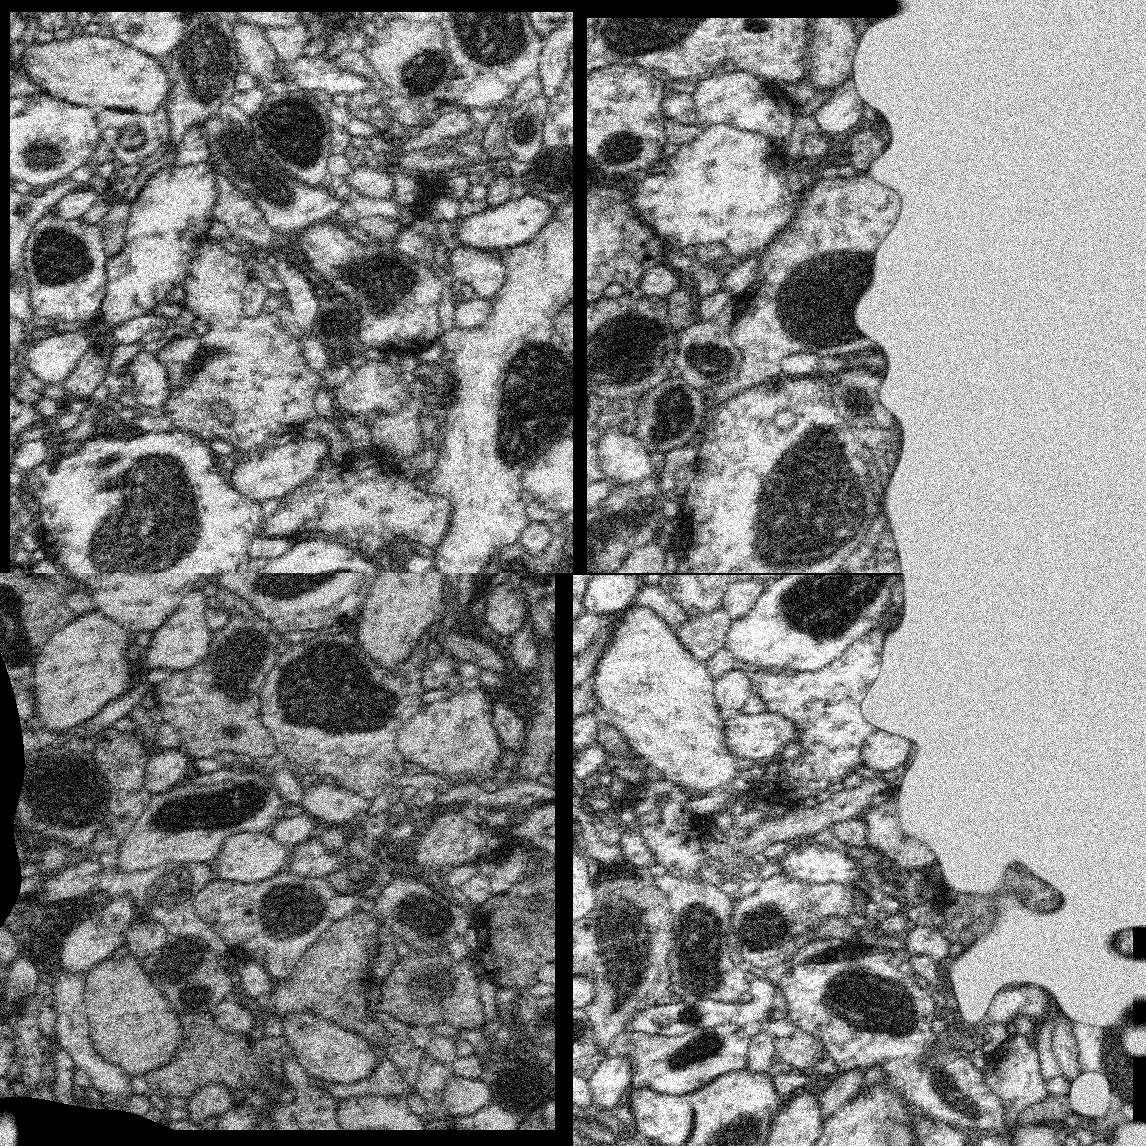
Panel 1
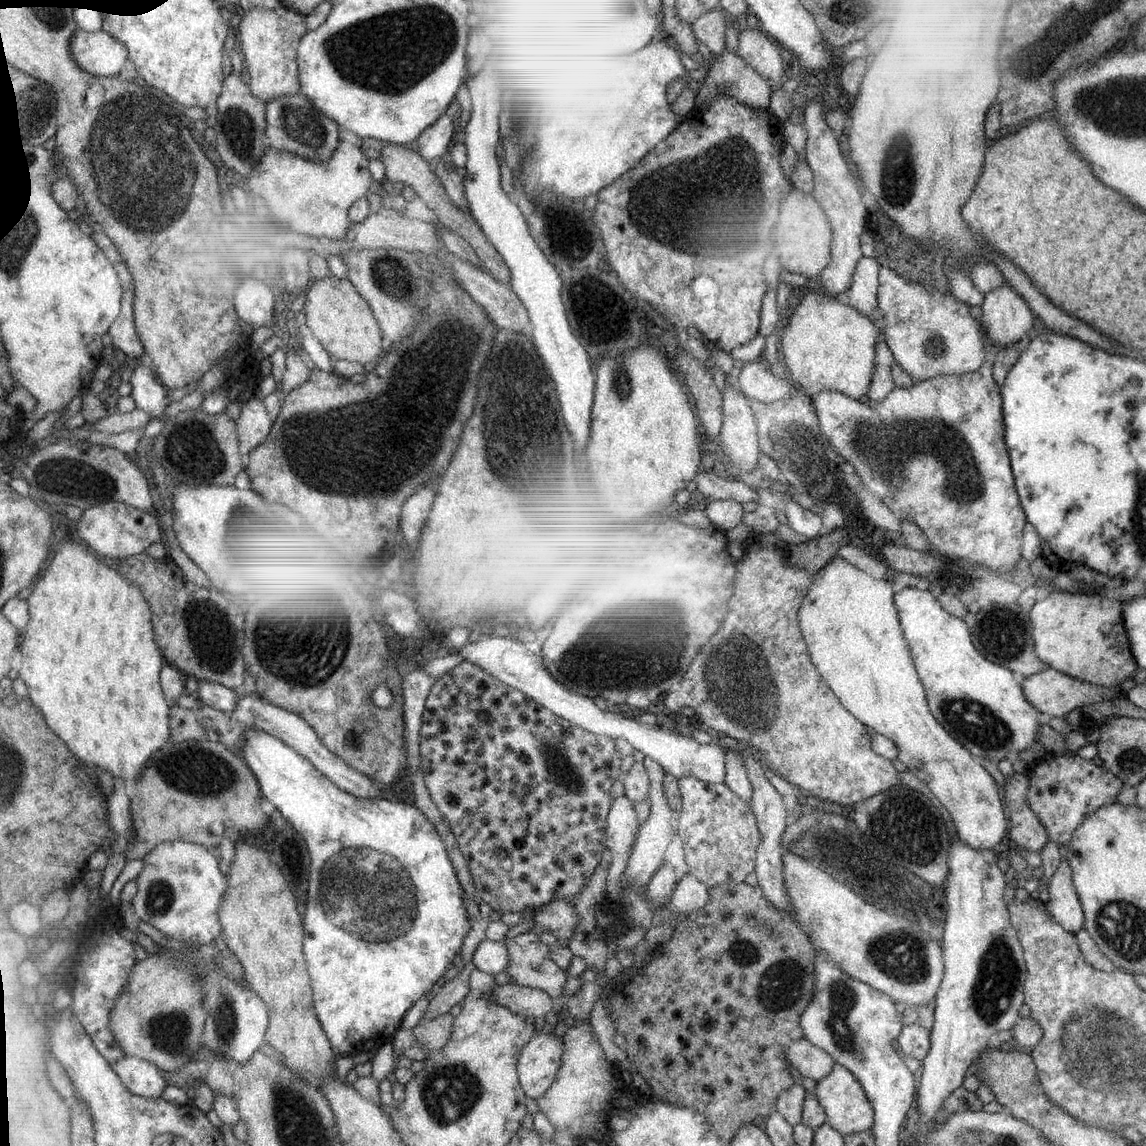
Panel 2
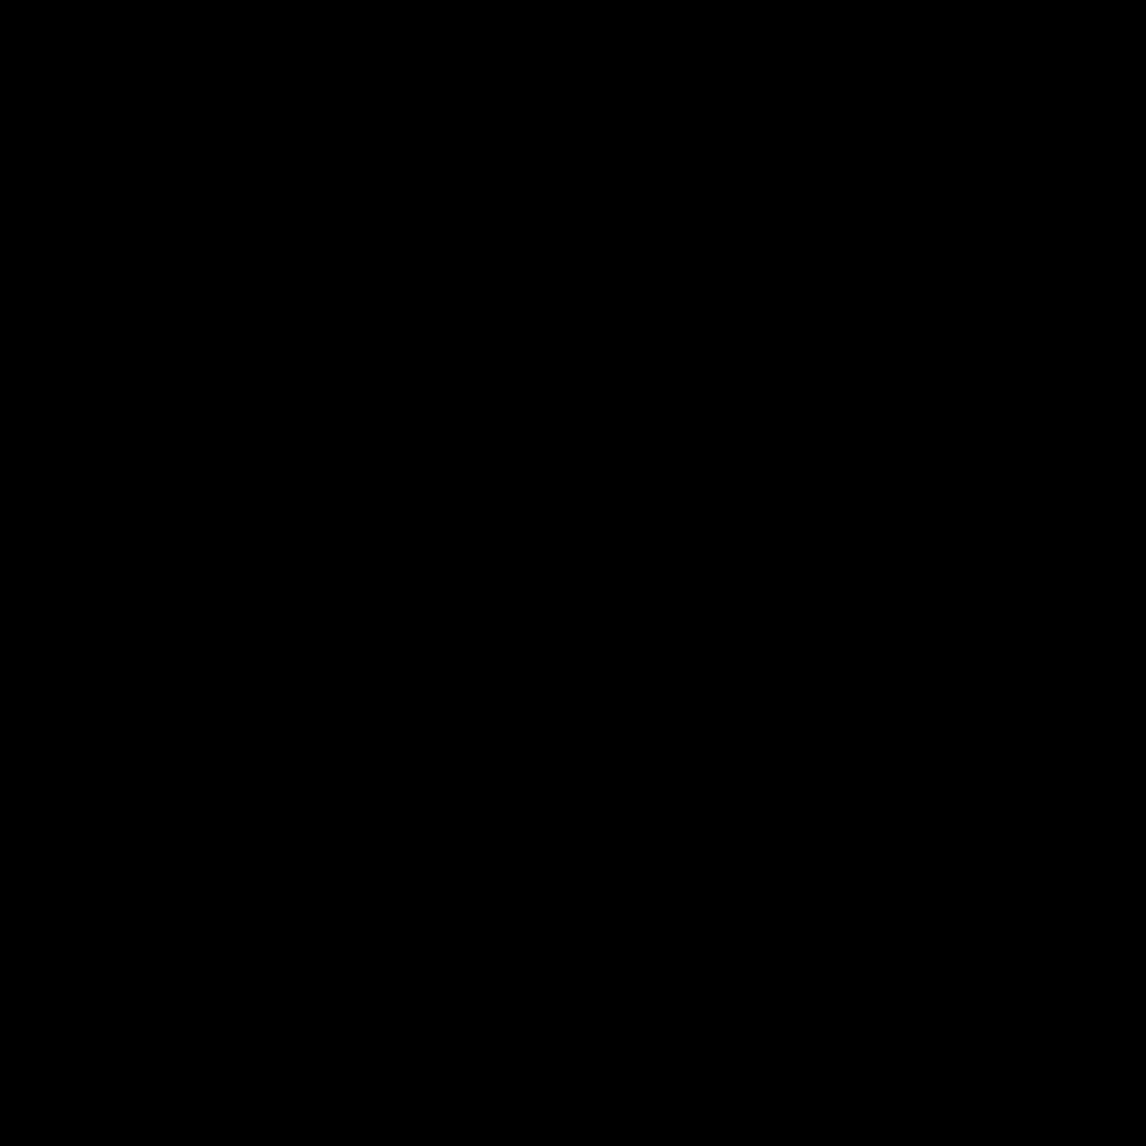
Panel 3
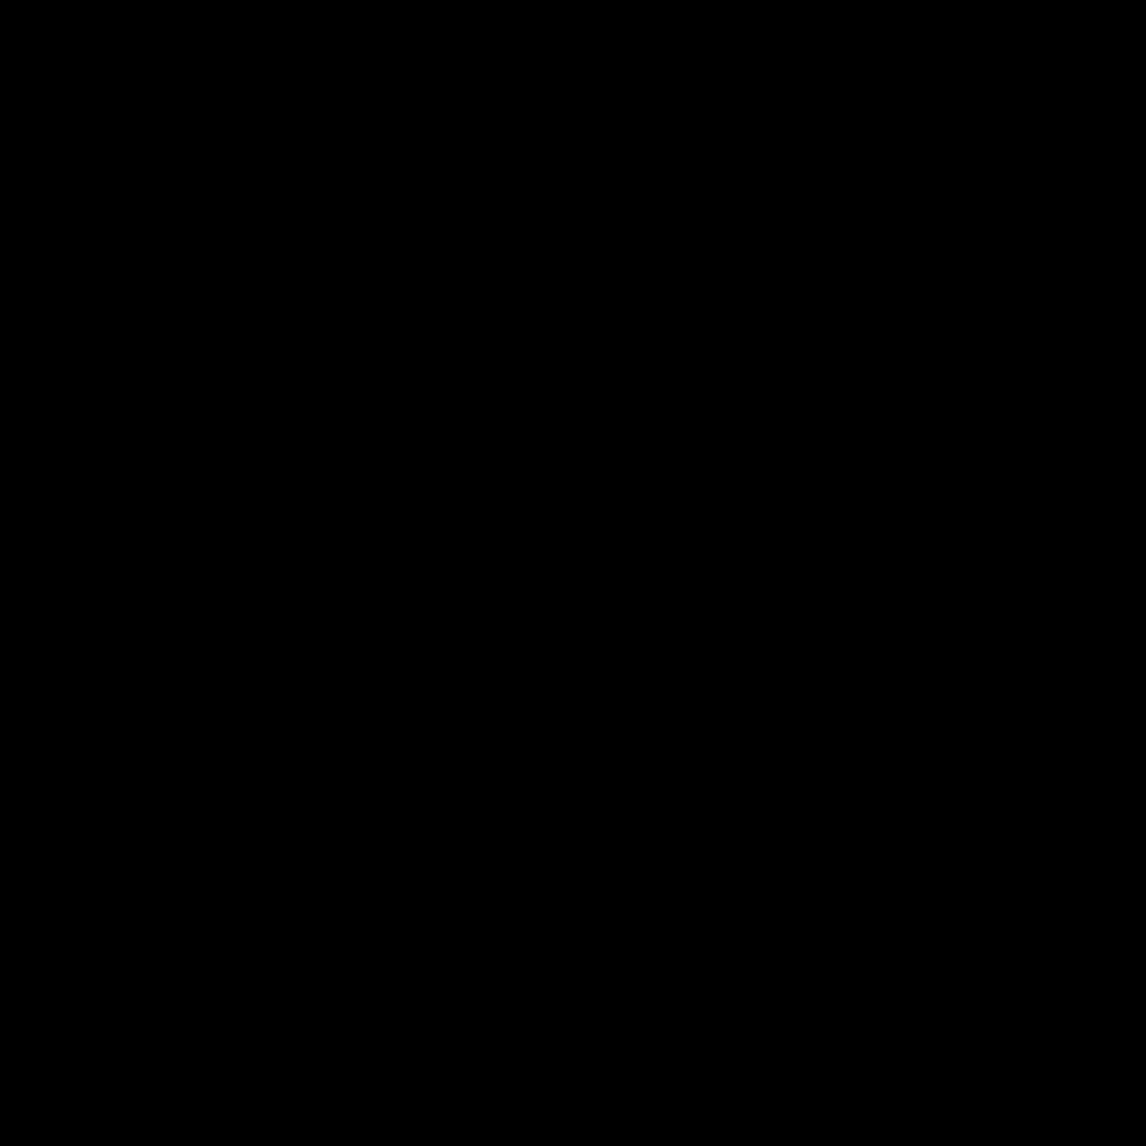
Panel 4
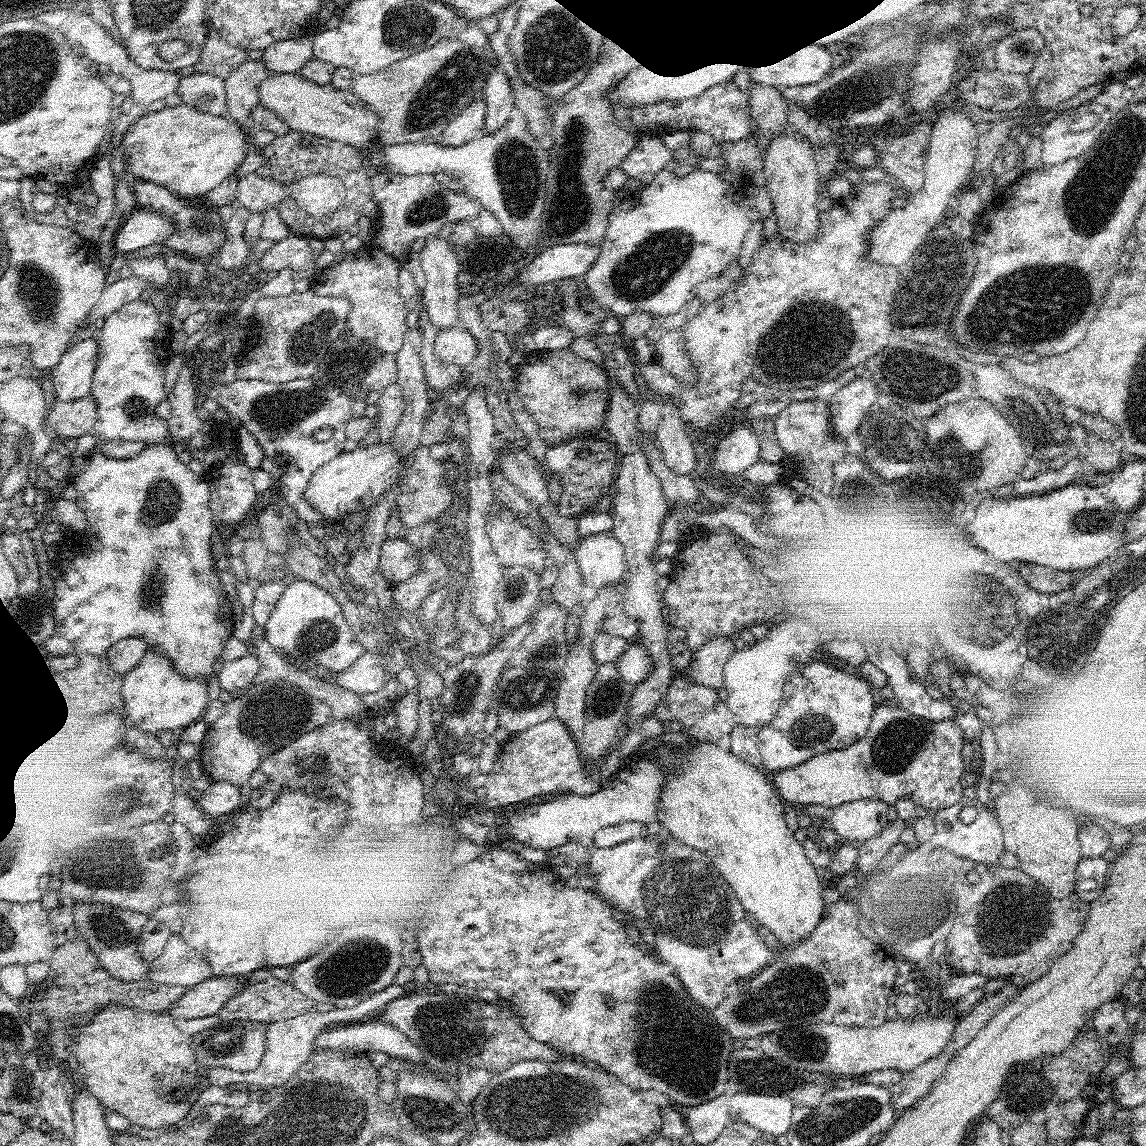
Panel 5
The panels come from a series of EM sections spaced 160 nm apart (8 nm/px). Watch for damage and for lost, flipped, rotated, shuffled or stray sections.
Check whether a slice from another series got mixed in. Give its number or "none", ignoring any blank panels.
2

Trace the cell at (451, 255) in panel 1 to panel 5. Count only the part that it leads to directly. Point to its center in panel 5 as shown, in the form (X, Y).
(453, 345)

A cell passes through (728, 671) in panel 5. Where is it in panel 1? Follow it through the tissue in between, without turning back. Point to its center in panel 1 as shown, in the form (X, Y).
(732, 691)

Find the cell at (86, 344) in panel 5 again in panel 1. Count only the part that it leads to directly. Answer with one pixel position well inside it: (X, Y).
(53, 360)

